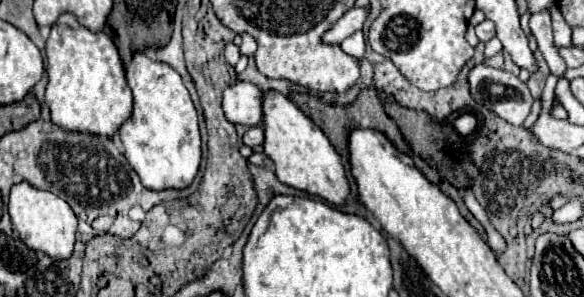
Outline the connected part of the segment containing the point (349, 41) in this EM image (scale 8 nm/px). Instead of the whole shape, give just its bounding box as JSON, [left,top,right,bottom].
[341,31,365,59]

